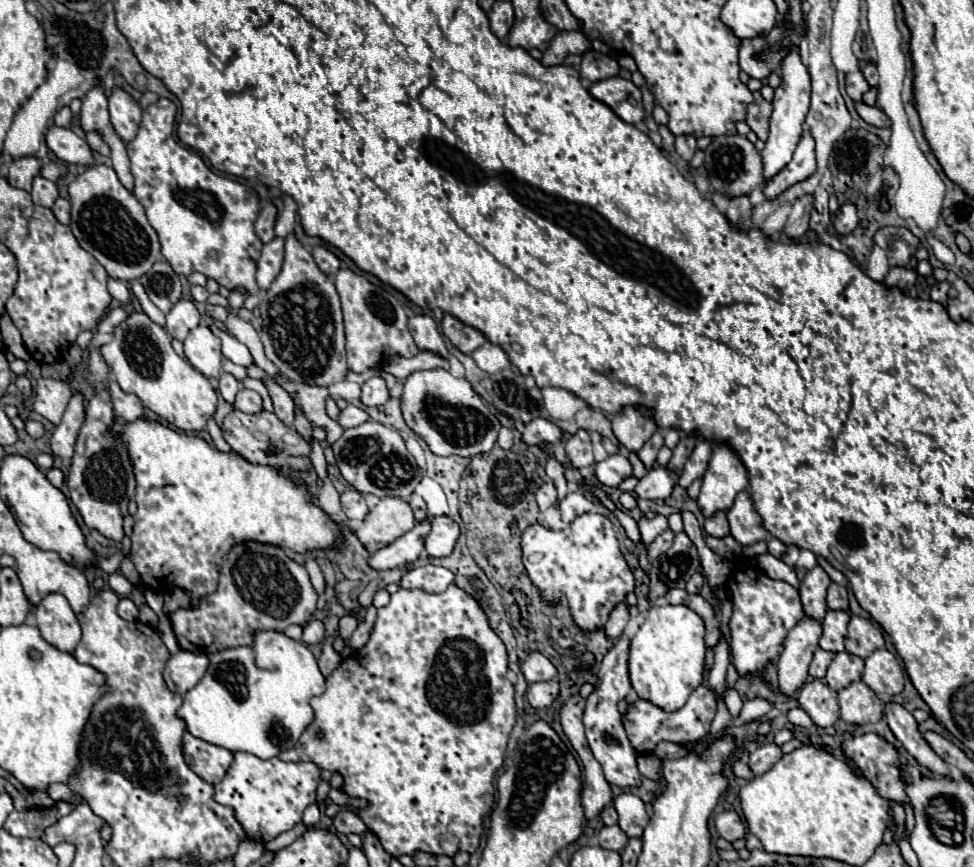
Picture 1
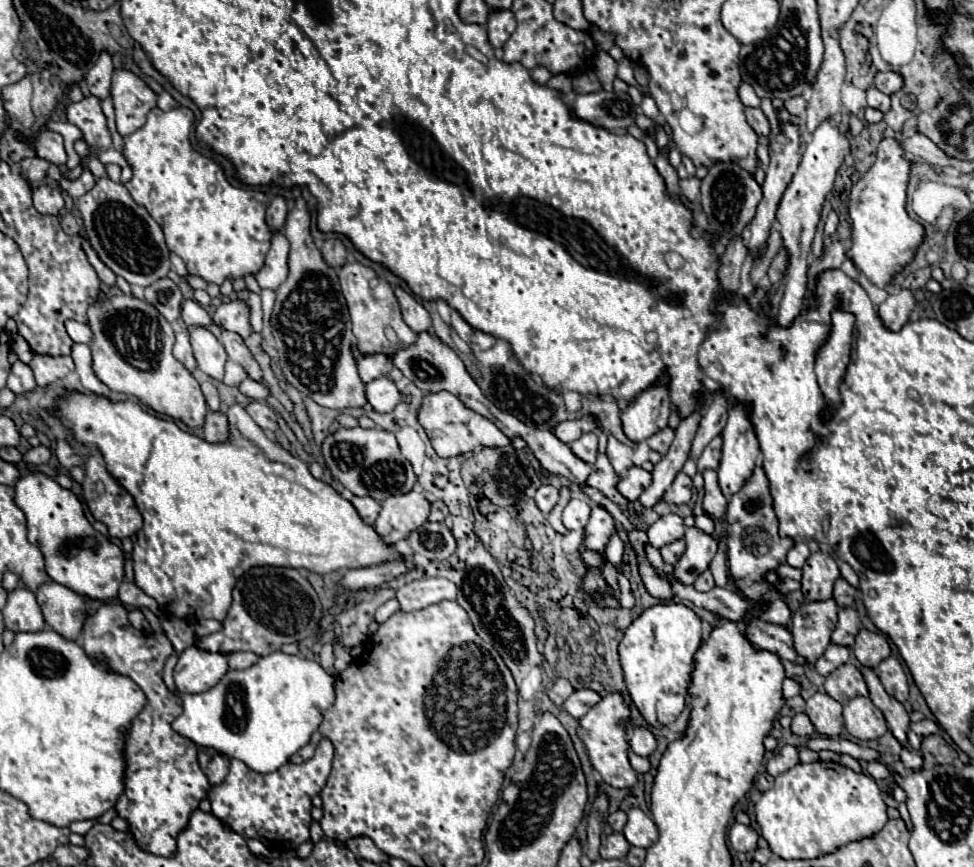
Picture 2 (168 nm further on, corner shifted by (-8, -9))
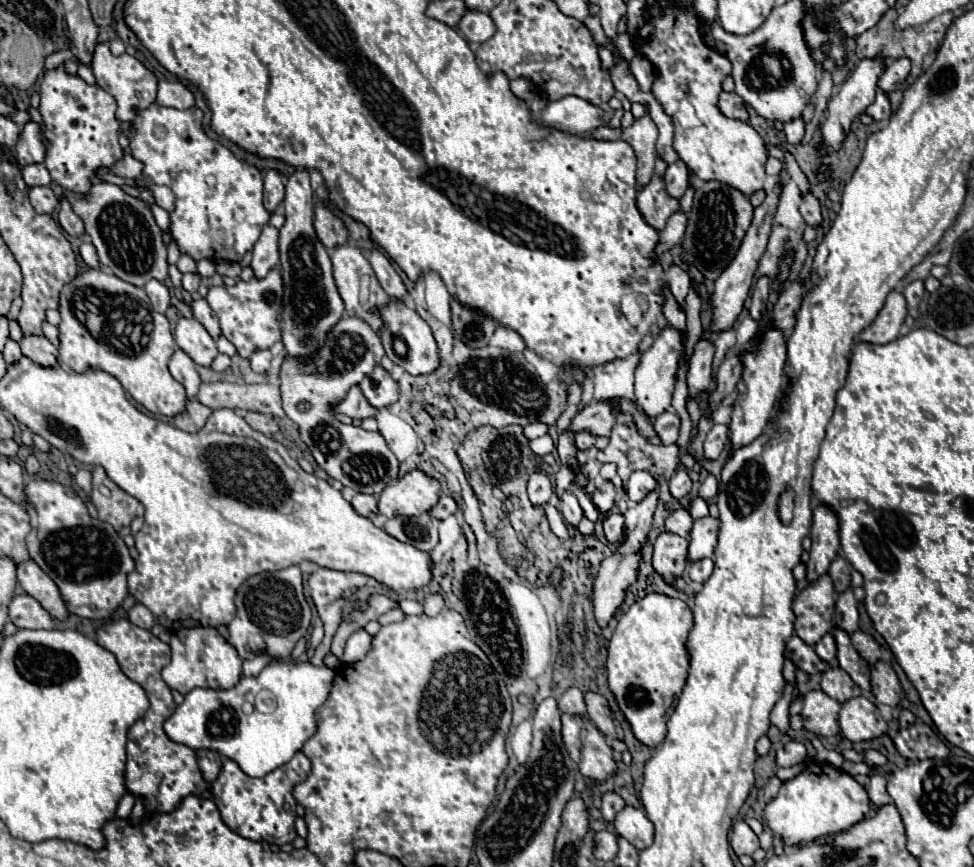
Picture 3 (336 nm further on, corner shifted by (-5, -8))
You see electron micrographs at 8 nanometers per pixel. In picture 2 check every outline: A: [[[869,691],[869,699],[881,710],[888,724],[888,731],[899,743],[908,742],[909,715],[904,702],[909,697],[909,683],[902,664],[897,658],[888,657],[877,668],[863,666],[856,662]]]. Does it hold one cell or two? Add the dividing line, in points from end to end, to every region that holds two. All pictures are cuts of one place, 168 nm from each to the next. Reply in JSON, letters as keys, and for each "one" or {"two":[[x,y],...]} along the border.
{"A":{"two":[[875,669],[874,671],[883,688],[902,703]]}}

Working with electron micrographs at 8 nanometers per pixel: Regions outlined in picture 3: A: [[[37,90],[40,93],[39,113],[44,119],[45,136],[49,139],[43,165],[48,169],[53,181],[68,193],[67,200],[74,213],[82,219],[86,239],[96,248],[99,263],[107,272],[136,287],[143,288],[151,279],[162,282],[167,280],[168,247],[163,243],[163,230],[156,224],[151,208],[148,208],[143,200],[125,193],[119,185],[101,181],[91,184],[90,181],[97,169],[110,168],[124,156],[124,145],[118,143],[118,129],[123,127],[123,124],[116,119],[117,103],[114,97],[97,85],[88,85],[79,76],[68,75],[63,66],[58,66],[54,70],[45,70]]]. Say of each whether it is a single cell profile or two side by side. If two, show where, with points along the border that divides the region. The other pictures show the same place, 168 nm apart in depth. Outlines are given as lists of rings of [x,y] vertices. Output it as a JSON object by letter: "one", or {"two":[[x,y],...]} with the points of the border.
{"A":{"two":[[91,184],[86,192],[68,194]]}}

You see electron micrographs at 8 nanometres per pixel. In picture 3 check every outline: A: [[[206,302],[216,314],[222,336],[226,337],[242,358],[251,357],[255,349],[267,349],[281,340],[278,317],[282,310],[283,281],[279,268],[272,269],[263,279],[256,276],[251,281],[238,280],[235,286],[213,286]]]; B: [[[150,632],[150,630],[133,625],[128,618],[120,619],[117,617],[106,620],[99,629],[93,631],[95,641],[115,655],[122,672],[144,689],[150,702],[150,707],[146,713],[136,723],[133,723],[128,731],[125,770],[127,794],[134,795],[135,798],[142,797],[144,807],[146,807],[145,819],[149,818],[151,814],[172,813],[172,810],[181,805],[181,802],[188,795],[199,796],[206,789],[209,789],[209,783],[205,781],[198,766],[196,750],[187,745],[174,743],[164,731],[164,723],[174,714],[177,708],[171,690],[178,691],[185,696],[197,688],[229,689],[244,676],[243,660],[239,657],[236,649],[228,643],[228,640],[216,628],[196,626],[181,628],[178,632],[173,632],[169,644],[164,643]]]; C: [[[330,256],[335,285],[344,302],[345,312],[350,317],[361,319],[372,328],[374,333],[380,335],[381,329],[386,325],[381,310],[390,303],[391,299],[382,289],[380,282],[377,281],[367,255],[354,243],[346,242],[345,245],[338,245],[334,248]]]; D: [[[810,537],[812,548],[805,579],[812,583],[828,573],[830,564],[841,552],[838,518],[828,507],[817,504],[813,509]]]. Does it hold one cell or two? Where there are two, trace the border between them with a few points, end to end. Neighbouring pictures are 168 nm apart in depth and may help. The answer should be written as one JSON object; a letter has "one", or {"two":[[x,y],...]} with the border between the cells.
{"A":"one","B":{"two":[[169,644],[170,659],[161,669],[161,678],[170,690]]},"C":"one","D":"one"}

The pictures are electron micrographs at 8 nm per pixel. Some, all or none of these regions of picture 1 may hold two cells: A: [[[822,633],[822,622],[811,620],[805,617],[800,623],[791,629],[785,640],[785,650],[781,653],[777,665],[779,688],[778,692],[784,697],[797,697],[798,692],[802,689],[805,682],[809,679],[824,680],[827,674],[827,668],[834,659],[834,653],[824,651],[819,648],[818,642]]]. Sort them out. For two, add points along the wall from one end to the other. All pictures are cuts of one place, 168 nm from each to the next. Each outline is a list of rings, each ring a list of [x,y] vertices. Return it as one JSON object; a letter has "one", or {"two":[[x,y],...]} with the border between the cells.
{"A":{"two":[[818,648],[814,651],[809,663],[808,675],[810,678]]}}

